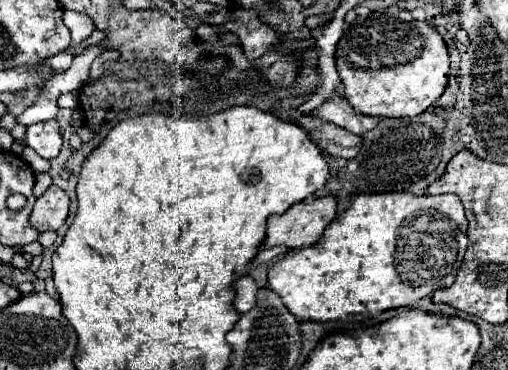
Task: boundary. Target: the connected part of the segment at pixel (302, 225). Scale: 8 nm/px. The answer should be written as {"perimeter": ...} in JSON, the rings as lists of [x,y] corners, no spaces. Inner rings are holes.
{"perimeter":[[[333,196],[297,202],[285,214],[269,216],[267,238],[259,248],[311,246],[319,240],[325,226],[335,218],[335,210],[337,202]]]}

